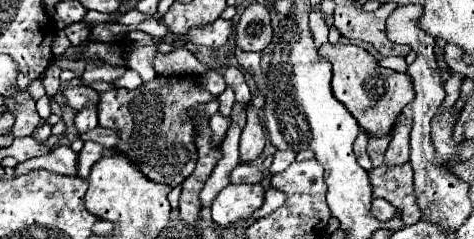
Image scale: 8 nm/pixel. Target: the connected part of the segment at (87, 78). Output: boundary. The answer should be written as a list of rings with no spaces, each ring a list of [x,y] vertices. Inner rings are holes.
[[[89,61],[87,67],[85,67],[85,73],[83,73],[81,81],[83,81],[83,85],[89,85],[93,81],[109,81],[111,83],[111,81],[119,79],[123,73],[125,73],[123,67],[111,67],[109,63],[95,65],[93,61]]]

